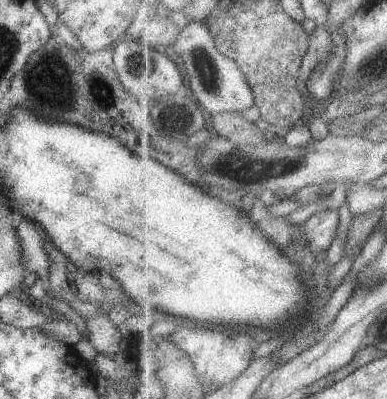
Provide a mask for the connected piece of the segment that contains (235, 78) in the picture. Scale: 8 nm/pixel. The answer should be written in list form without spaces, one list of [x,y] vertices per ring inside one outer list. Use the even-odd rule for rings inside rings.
[[[206,21],[187,26],[182,33],[182,37],[178,39],[178,43],[174,45],[174,49],[180,51],[180,55],[184,57],[193,92],[198,97],[201,105],[212,116],[223,112],[242,113],[257,105],[256,94],[253,87],[250,86],[246,73],[242,71],[242,67],[234,59],[226,57],[218,49],[216,39],[214,39]]]

